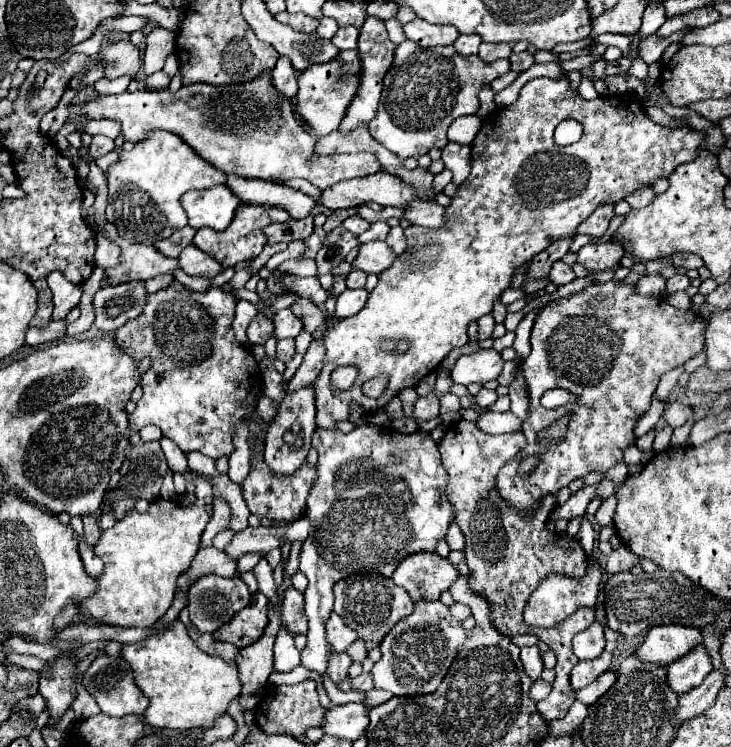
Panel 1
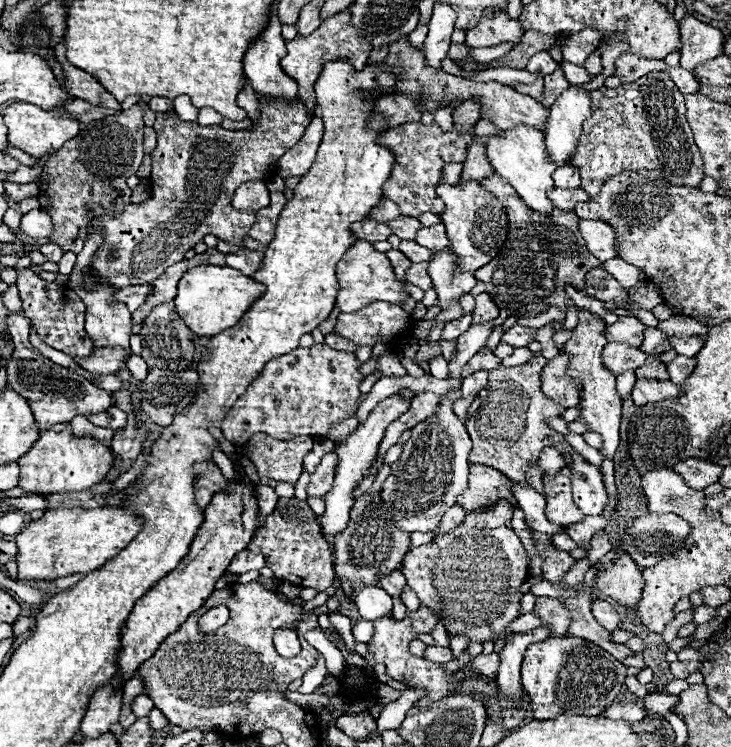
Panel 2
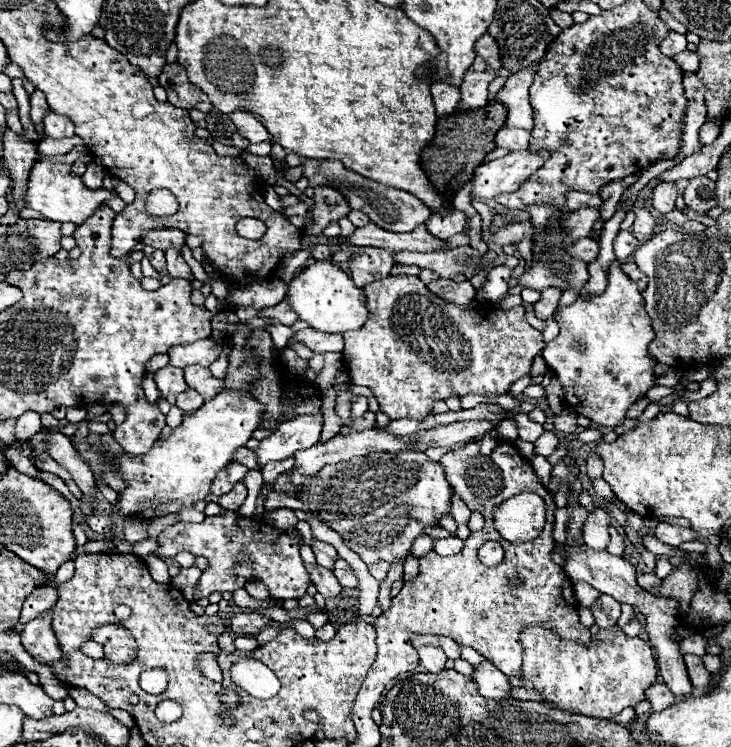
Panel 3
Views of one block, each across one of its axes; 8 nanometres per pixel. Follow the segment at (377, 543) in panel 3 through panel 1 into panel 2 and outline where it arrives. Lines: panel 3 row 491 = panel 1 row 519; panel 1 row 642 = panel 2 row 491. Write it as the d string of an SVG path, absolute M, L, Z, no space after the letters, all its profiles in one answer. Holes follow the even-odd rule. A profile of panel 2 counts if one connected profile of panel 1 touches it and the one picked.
M328 452L324 454L320 466L316 468L316 472L310 476L310 484L308 484L308 496L324 496L330 492L332 482L334 482L334 472L338 466L338 454Z

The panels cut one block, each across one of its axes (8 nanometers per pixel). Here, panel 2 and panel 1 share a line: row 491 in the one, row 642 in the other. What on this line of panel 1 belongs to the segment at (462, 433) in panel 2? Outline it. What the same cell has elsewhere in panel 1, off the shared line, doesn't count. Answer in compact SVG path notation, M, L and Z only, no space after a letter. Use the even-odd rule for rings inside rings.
M416 602L414 612L402 618L382 640L382 658L372 668L372 680L376 688L388 690L394 696L434 694L450 664L456 658L458 646L466 640L466 630L456 620L448 606L436 602Z

